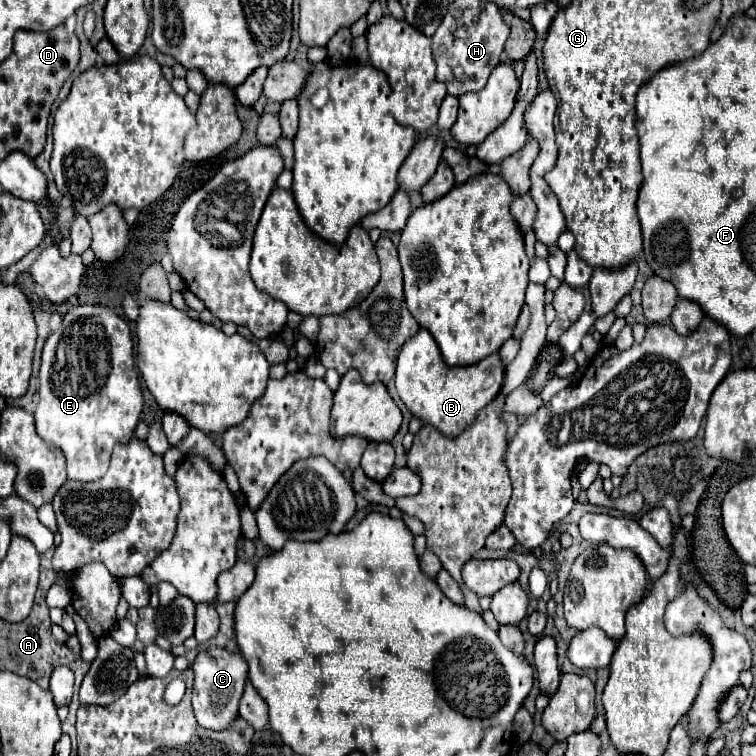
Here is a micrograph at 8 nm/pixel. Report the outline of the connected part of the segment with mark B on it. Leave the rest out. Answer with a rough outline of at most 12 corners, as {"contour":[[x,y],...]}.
{"contour":[[420,330],[394,382],[416,418],[452,438],[498,396],[500,352],[444,364]]}

